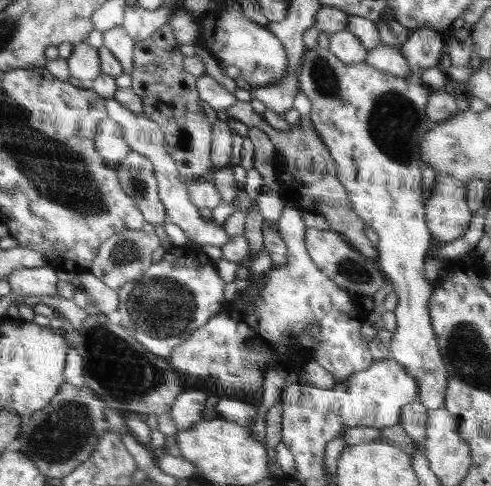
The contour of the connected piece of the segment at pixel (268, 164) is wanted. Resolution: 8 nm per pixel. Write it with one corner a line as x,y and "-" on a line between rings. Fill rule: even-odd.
249,128
248,137
254,144
254,164
253,167
262,176
261,192
273,187
277,181
275,167
275,147
268,135
258,128

